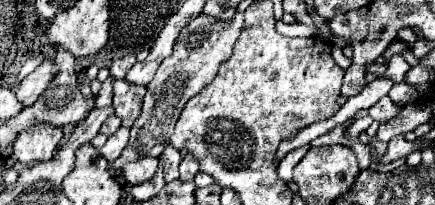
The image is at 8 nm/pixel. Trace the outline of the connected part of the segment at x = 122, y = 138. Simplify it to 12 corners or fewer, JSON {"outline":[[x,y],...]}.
{"outline":[[118,130],[100,148],[108,162],[122,154],[126,148],[130,130]]}

